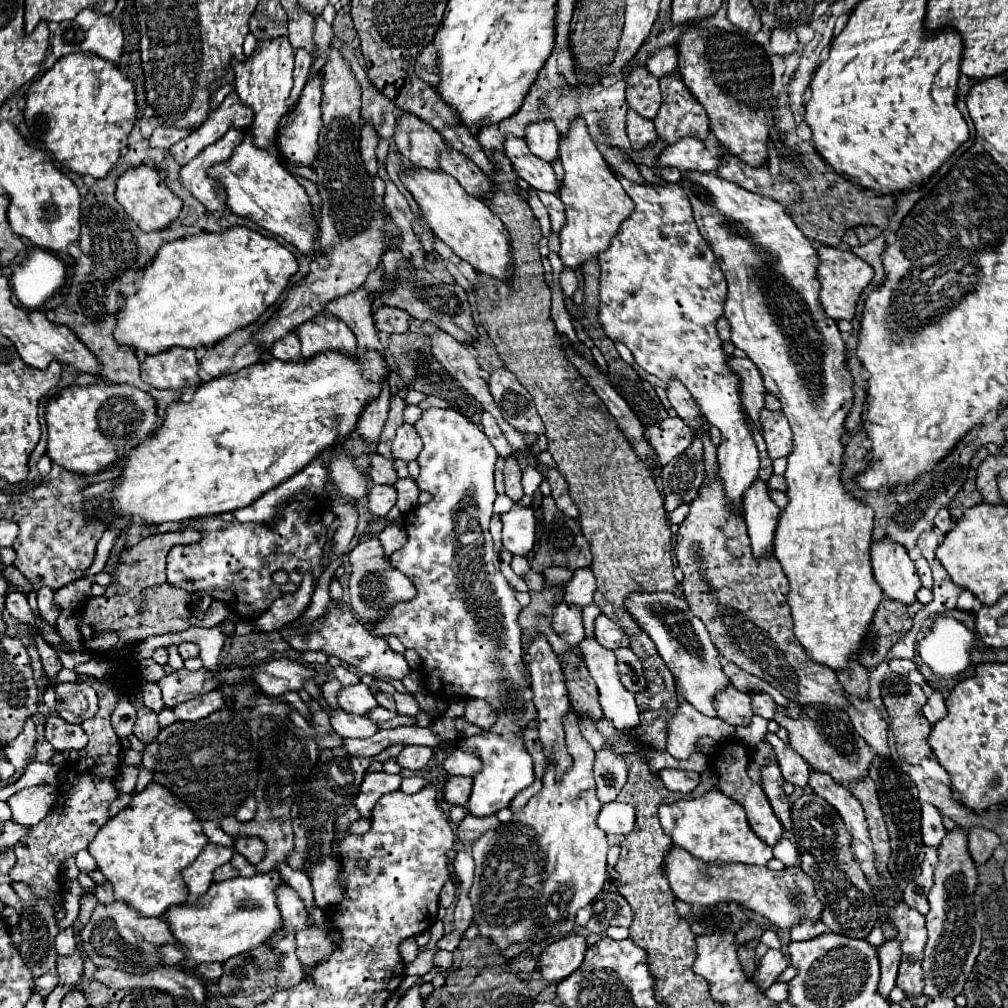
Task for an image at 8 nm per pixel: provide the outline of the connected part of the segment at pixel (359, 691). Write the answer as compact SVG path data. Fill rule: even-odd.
M364 683L342 687L338 693L338 703L344 711L354 713L354 715L366 715L370 709L378 707L374 695Z

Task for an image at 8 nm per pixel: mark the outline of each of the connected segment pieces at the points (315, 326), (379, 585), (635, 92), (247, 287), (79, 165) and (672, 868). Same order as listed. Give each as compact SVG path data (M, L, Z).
M322 311L318 317L312 317L310 321L302 323L302 327L296 329L296 335L302 343L302 357L310 359L320 351L336 349L356 355L356 337L348 329L344 321L338 317Z
M366 539L358 543L352 553L348 555L350 565L352 565L352 577L350 577L350 607L360 615L360 621L364 623L374 623L382 619L388 611L390 605L396 601L408 601L414 597L416 589L410 583L406 575L390 567L390 561L384 557L384 551L380 547L378 539Z
M634 67L626 79L626 103L638 115L654 119L660 109L658 79L646 67Z
M248 227L166 243L134 283L136 293L126 297L114 339L148 355L170 347L214 345L274 305L296 271L298 261L286 247Z
M70 53L60 57L52 69L36 79L26 95L24 109L28 129L52 151L52 155L70 171L102 179L114 167L120 151L126 147L128 135L136 123L136 93L134 83L116 67L94 53Z
M670 847L668 857L664 859L664 875L676 895L686 903L696 905L714 905L718 901L738 901L748 909L770 919L780 929L790 929L800 923L802 917L818 919L822 913L822 903L814 893L812 879L800 867L786 867L772 871L768 867L742 865L742 863L702 863L694 859L680 847Z

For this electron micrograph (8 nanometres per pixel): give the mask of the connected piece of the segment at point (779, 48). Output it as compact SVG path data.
M774 29L772 37L770 37L770 51L774 55L790 55L796 51L798 39L794 31L782 31L782 29Z

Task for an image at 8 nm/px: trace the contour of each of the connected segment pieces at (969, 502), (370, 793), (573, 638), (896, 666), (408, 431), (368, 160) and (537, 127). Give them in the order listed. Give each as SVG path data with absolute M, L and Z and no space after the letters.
M970 469L966 483L964 483L962 489L954 495L952 503L948 505L952 519L960 519L966 509L970 509L970 507L982 503L982 497L980 497L980 493L976 491L976 485L974 485L974 477L976 477L976 473L974 473L974 469Z
M384 771L366 773L362 789L356 797L356 809L360 811L360 815L370 817L376 801L386 793L392 793L392 791L400 789L400 781L402 781L402 775L388 775Z
M558 603L554 607L552 615L552 629L558 633L566 643L570 645L580 645L584 639L584 625L582 625L582 607L578 605L568 605L568 603Z
M892 659L888 661L890 663L890 669L898 675L908 675L910 669L916 669L916 663L914 661L906 661L906 659Z
M404 423L402 427L398 427L394 443L392 443L392 455L394 455L394 459L410 461L410 459L416 459L420 451L422 451L422 439L416 433L414 425Z
M370 123L362 127L362 139L360 139L360 155L366 171L376 177L376 145L378 145L378 133Z
M538 121L526 127L528 149L546 163L554 163L558 159L558 141L560 133L552 121Z

